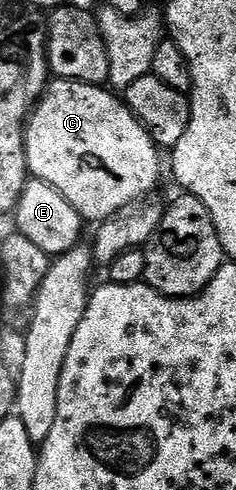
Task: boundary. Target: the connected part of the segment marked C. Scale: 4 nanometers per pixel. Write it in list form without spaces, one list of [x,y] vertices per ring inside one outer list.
[[[54,78],[47,83],[42,99],[34,105],[26,122],[26,166],[29,175],[56,186],[56,190],[60,190],[60,194],[76,206],[86,222],[109,220],[138,200],[147,199],[162,176],[163,153],[129,106],[113,95],[117,96],[106,86]]]

